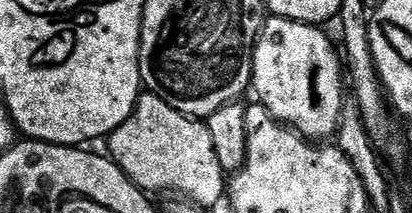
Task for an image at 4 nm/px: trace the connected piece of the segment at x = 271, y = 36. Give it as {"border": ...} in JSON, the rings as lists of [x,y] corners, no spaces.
{"border":[[[270,16],[262,23],[258,32],[258,41],[254,43],[253,93],[258,93],[257,101],[277,122],[297,130],[307,140],[326,140],[338,128],[344,95],[344,68],[340,63],[340,54],[326,39],[325,29],[310,26],[306,22],[293,22],[287,18]]]}

